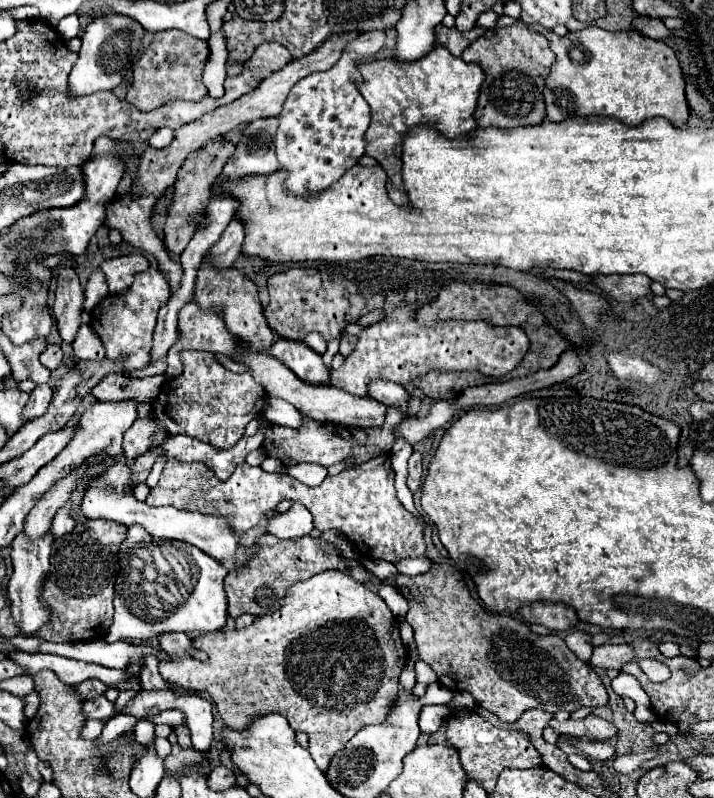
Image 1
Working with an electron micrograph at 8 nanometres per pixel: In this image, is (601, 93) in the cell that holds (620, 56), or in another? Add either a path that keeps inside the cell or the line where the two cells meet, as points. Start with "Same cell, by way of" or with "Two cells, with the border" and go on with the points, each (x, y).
Same cell, by way of (617, 77)

